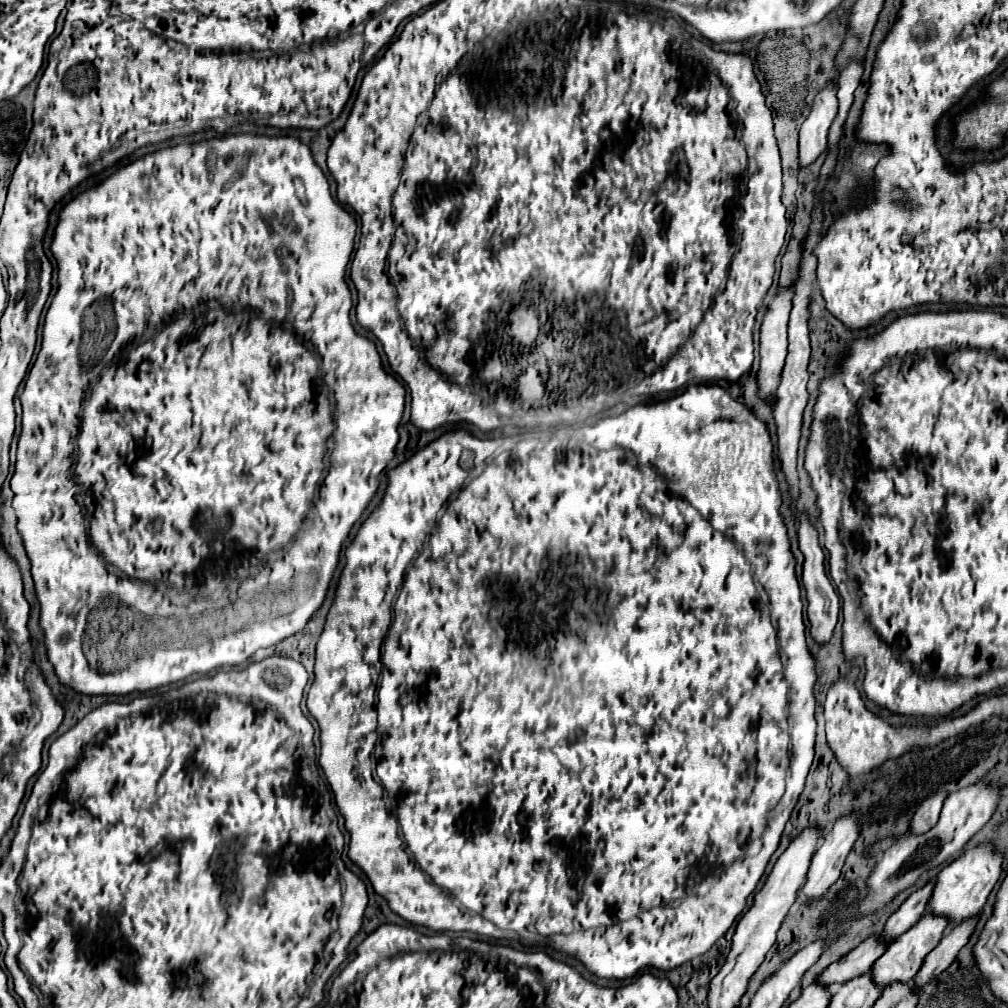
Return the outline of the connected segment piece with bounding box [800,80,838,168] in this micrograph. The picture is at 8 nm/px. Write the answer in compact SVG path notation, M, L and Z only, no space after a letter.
M830 80L814 98L814 106L810 116L804 120L800 128L800 168L808 168L828 144L828 128L838 112L836 86Z

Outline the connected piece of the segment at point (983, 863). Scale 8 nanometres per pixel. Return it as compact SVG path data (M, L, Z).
M984 842L984 844L978 844L978 846L970 848L970 850L966 850L964 854L960 854L954 862L950 862L938 874L934 894L932 894L926 910L934 912L934 914L950 916L952 926L956 926L962 920L974 916L976 912L982 910L982 906L986 904L992 888L1000 880L1002 864L1004 864L1004 856L1000 854L1000 850L998 850L998 846L994 842Z

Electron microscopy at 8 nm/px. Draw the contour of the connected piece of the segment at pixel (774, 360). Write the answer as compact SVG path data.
M788 288L770 302L760 330L760 370L758 370L758 384L762 396L774 396L780 372L784 368L786 348L788 348L788 316L792 310L792 296L794 290Z

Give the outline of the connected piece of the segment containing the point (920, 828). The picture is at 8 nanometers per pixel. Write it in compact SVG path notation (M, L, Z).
M936 792L932 794L928 800L924 800L920 804L920 808L916 810L914 818L912 818L912 824L910 824L910 832L918 832L918 834L924 834L928 832L936 822L938 822L938 816L940 816L940 810L942 810L942 804L946 800L946 792Z

